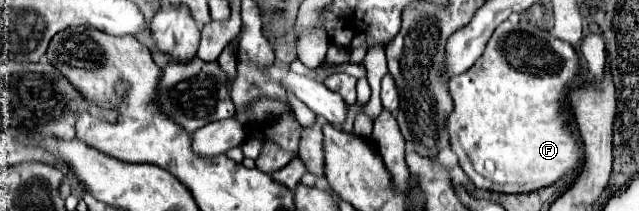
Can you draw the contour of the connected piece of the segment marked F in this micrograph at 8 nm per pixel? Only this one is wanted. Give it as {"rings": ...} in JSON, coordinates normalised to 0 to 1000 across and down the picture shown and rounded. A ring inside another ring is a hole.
{"rings":[[[814,81],[811,109],[792,100],[792,128],[779,128],[773,147],[757,261],[736,336],[704,374],[701,422],[710,479],[710,517],[698,564],[704,697],[714,725],[726,820],[748,896],[779,915],[829,915],[858,886],[886,820],[905,801],[908,697],[886,583],[886,441],[892,431],[905,336],[905,261],[892,204],[870,185],[858,147],[833,118],[823,81]]]}

